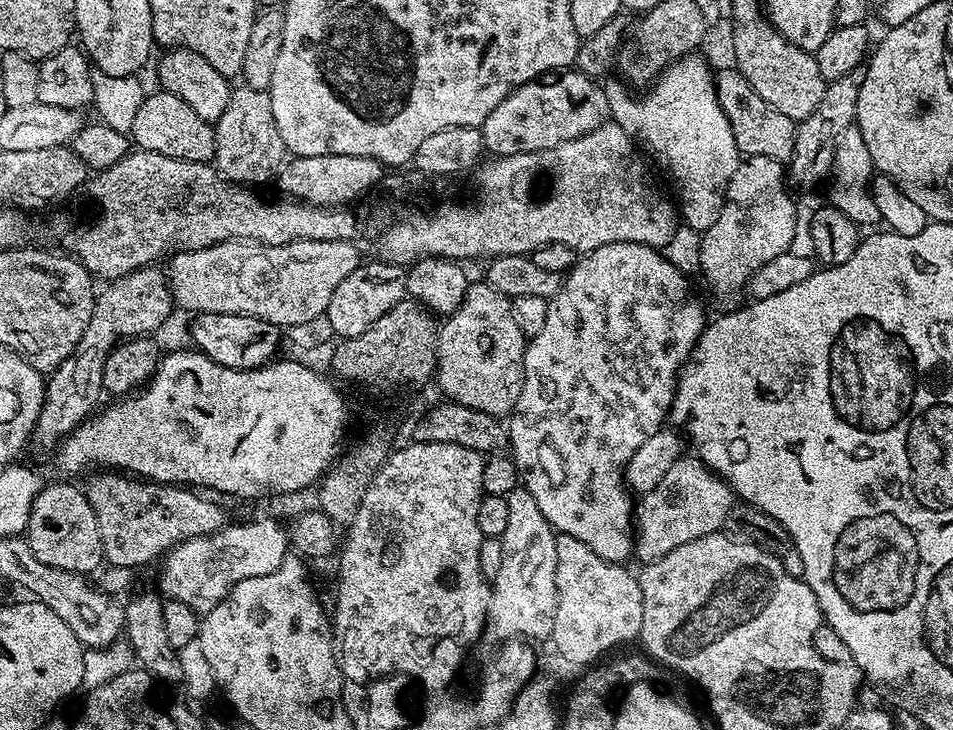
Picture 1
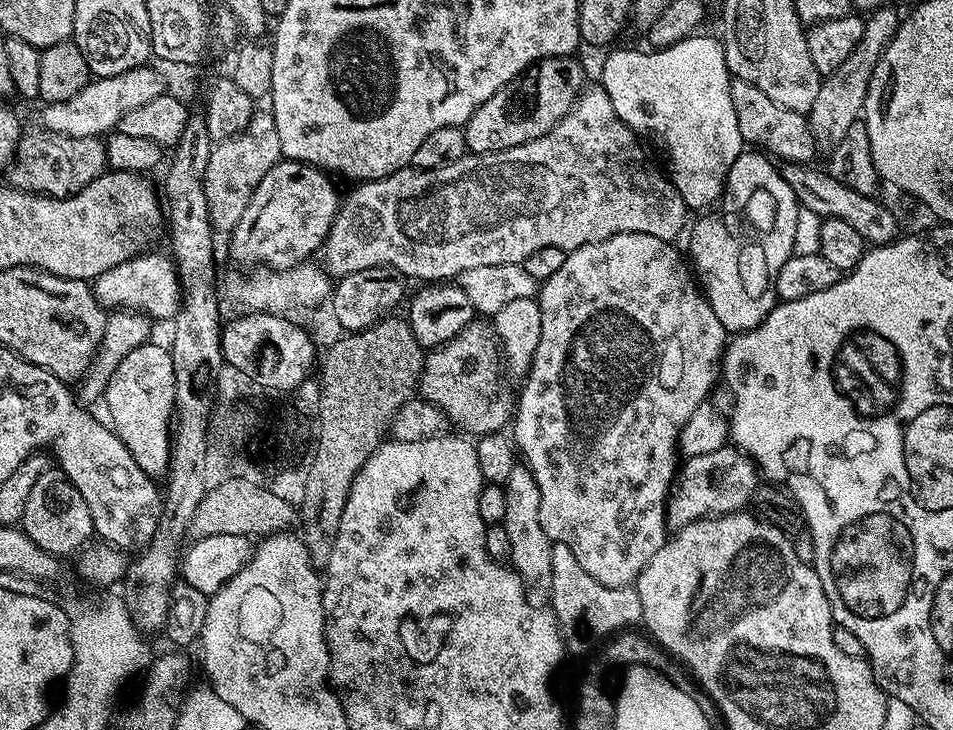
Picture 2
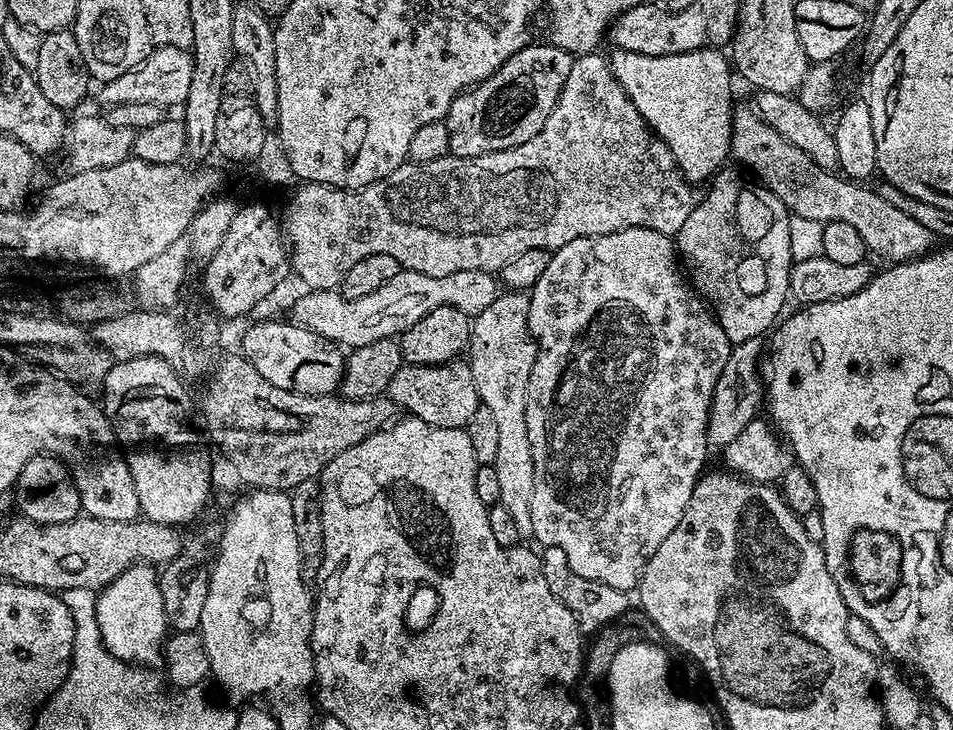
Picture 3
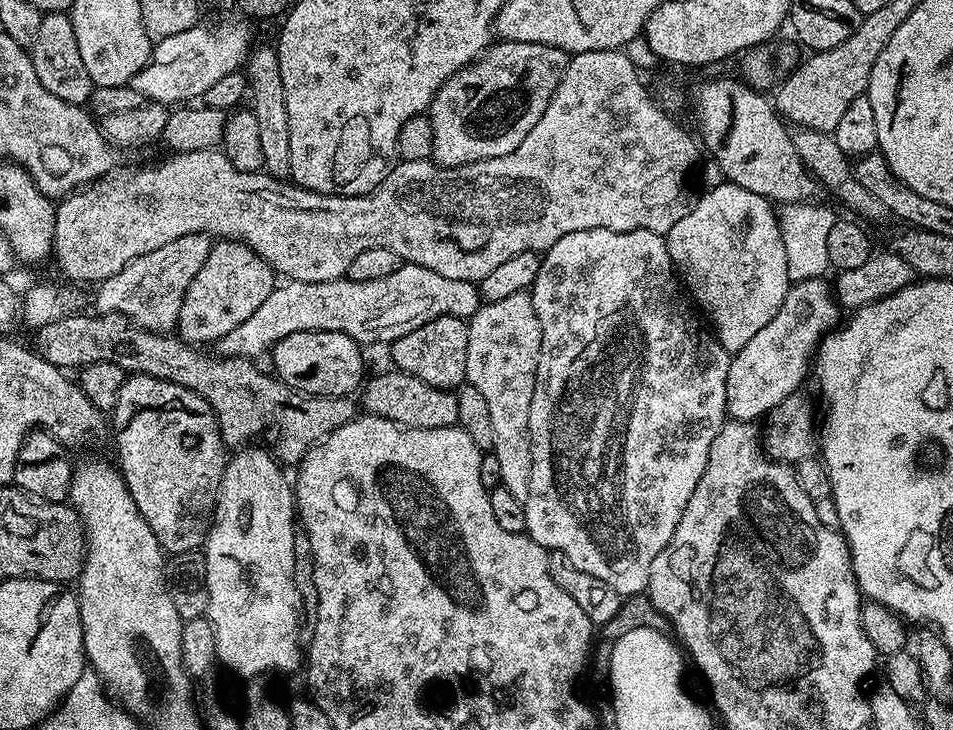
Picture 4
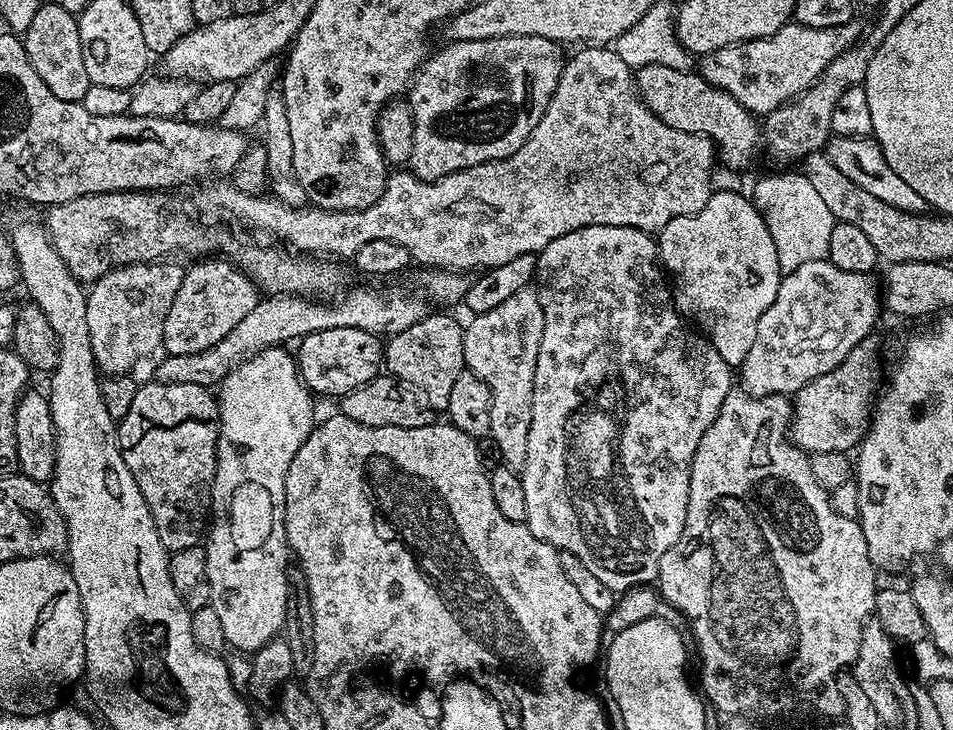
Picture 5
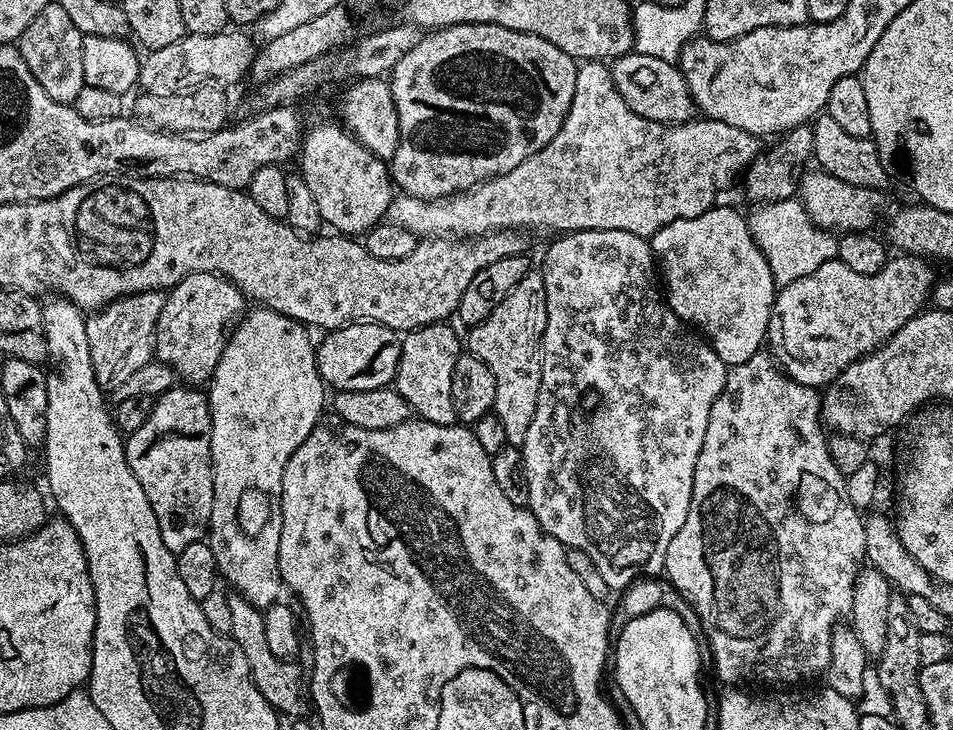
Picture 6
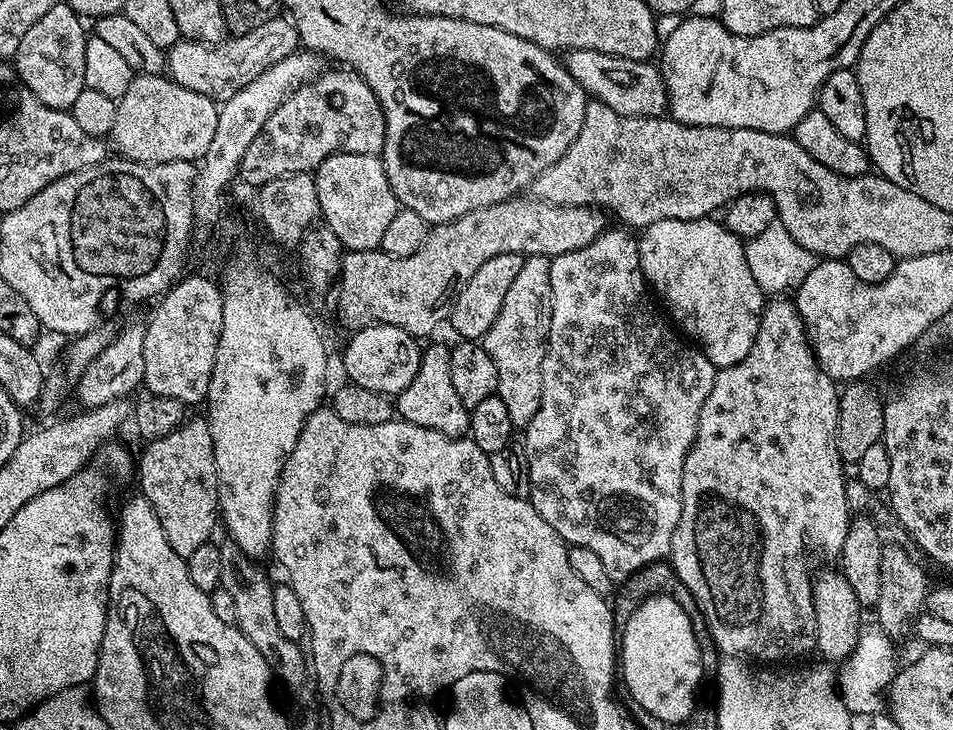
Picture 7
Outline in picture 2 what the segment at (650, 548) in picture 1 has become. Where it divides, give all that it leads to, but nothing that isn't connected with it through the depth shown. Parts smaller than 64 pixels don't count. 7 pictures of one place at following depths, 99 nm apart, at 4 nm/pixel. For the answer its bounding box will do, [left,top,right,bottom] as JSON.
[666,446,758,530]

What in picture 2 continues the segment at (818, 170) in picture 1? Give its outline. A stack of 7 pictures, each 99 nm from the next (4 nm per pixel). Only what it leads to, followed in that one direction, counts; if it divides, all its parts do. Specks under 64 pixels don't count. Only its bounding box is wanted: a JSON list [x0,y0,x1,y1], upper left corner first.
[806,6,901,153]

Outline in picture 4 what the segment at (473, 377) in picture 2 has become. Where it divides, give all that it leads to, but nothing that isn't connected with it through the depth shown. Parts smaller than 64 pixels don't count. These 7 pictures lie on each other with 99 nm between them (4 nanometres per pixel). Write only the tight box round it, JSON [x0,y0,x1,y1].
[362,370,458,430]

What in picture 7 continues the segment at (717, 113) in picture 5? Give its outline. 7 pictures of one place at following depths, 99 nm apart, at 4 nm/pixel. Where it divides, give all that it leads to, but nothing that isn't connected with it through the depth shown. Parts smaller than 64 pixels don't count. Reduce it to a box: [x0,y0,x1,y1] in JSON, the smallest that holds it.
[566,49,668,116]

